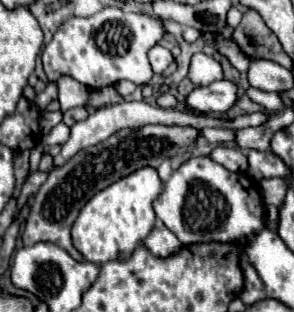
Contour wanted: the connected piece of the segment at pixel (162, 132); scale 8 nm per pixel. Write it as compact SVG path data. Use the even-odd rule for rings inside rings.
M146 124L136 130L120 130L112 134L108 140L80 150L66 164L54 166L46 178L46 182L38 188L36 196L30 202L30 216L24 224L24 246L32 246L36 242L52 242L64 248L74 260L82 260L80 252L72 246L70 228L82 208L96 192L108 188L116 180L144 168L158 168L166 158L178 156L184 148L194 144L200 138L200 130L194 126L164 126L164 124Z

